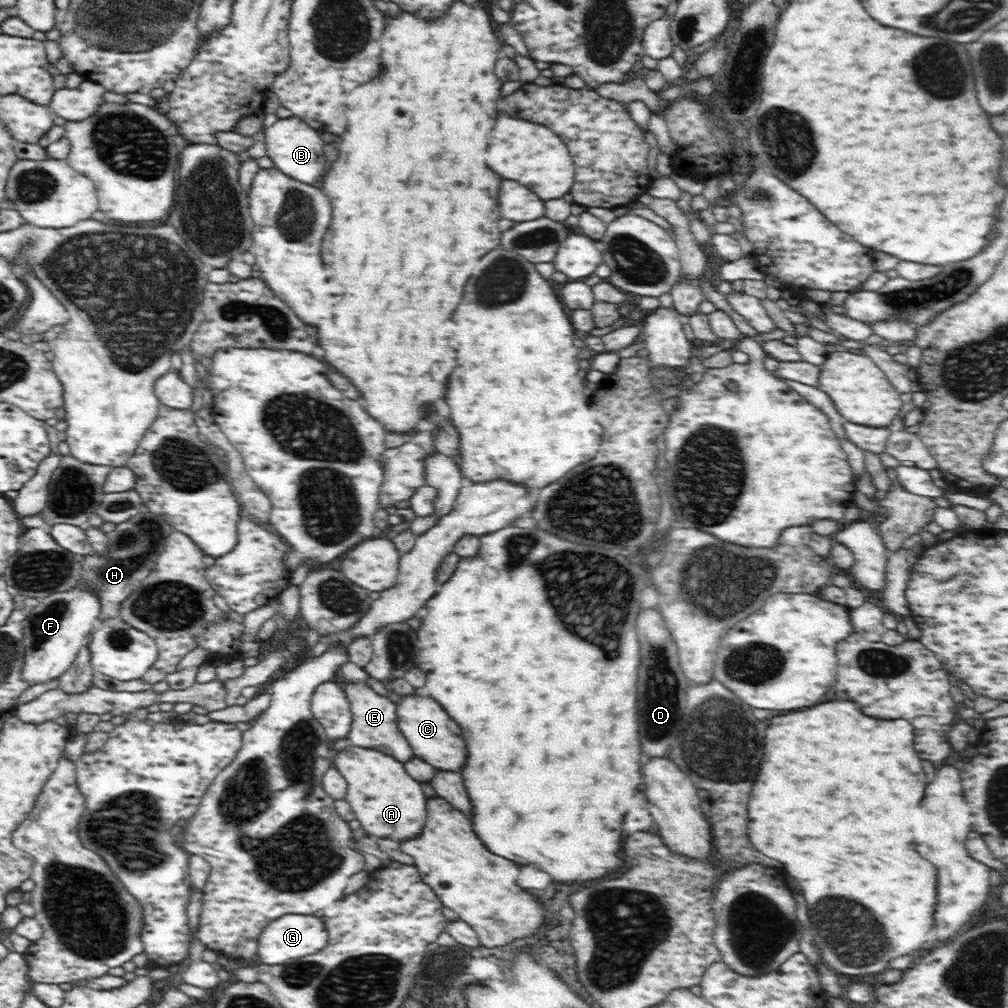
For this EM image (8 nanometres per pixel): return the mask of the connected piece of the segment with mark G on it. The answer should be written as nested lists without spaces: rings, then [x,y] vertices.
[[[290,914],[290,916],[278,917],[278,922],[272,922],[266,926],[266,930],[262,932],[262,938],[260,938],[258,958],[262,964],[284,964],[290,958],[304,958],[304,956],[316,954],[328,944],[328,930],[319,917]]]

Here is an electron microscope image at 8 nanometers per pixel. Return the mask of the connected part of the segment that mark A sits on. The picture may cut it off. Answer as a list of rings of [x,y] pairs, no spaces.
[[[348,744],[338,751],[332,765],[346,779],[345,799],[365,834],[372,837],[396,839],[398,842],[415,837],[422,829],[427,815],[427,797],[420,782],[412,778],[403,762],[379,750]]]

